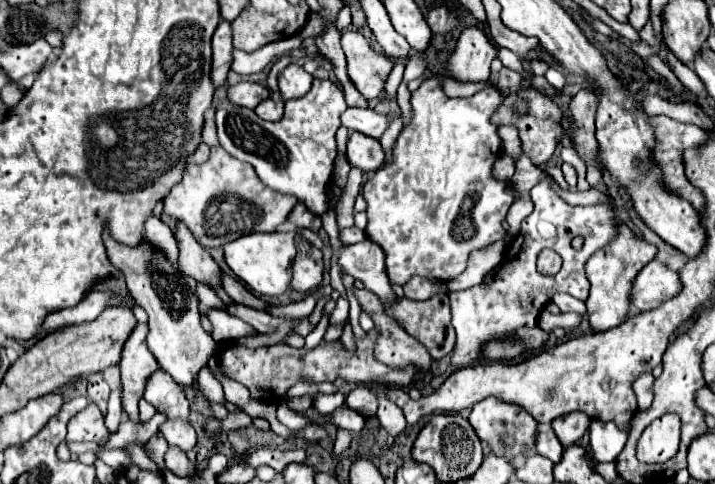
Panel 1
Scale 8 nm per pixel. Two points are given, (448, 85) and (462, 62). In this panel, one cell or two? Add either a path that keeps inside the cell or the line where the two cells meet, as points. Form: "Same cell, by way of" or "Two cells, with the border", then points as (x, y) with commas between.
Two cells, with the border (447, 74), (452, 79), (461, 83), (477, 83), (488, 81)

